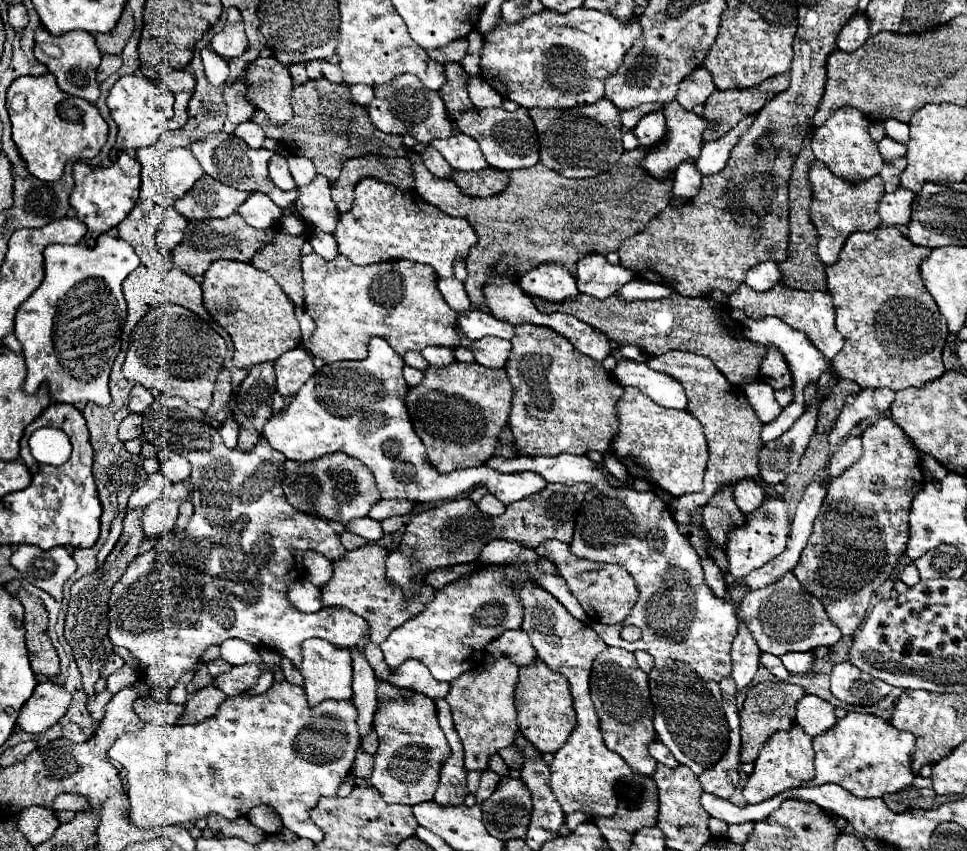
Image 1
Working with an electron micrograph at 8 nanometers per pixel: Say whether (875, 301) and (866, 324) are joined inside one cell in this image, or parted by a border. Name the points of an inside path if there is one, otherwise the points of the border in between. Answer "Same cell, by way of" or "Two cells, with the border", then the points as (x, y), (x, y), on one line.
Same cell, by way of (868, 312)

